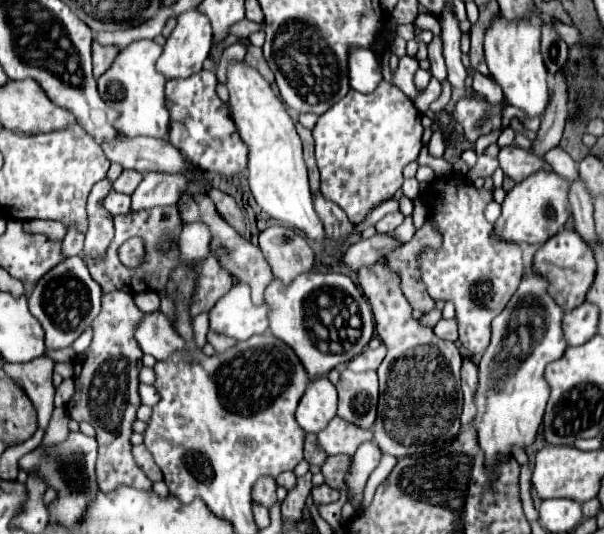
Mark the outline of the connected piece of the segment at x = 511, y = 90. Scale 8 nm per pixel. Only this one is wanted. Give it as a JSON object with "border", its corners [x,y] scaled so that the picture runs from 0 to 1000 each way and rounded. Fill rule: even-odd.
{"border":[[[831,32],[818,36],[815,51],[805,62],[801,96],[811,140],[831,163],[838,197],[858,200],[874,215],[874,223],[897,219],[911,193],[911,167],[907,167],[907,133],[894,103],[894,39],[864,36],[841,43]]]}

